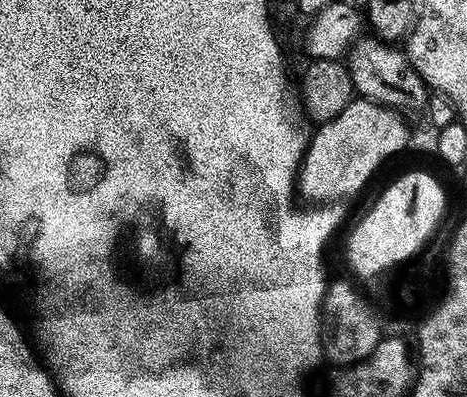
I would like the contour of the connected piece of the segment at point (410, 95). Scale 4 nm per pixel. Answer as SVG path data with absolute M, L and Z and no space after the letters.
M377 37L365 38L358 38L357 42L349 48L347 56L347 66L354 92L360 98L370 99L372 103L377 103L381 107L392 107L393 110L402 113L424 112L429 101L430 90L411 65L404 50L388 42L382 42Z

